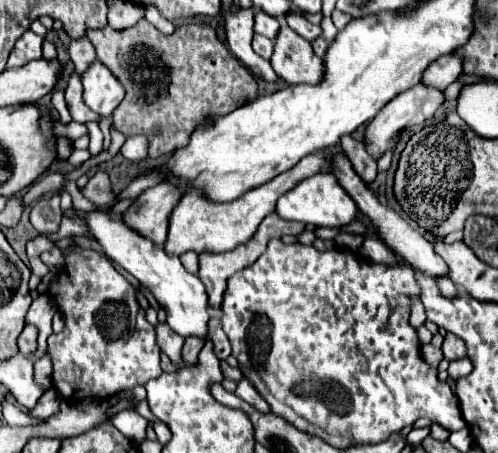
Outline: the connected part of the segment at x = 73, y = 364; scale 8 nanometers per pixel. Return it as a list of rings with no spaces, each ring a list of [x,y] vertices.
[[[73,248],[65,254],[65,268],[59,274],[59,282],[49,290],[49,296],[55,300],[65,318],[65,328],[59,334],[49,336],[47,354],[53,362],[53,386],[63,398],[89,398],[89,396],[113,396],[117,392],[129,390],[137,384],[147,384],[153,378],[161,376],[159,368],[159,346],[155,340],[155,328],[147,322],[145,310],[135,300],[135,288],[103,258],[99,252]]]

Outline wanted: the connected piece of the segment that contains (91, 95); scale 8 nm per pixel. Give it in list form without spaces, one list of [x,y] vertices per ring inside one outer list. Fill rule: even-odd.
[[[95,60],[81,76],[83,82],[83,102],[101,116],[111,116],[115,106],[123,100],[123,86],[117,82],[109,68]]]

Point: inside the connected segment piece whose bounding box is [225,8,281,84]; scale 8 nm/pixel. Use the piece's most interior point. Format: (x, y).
(239, 25)

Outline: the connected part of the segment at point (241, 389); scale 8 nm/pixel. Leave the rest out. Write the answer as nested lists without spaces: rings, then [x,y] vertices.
[[[241,380],[239,384],[237,384],[237,390],[235,390],[235,394],[239,396],[239,398],[243,398],[245,402],[249,402],[251,406],[255,406],[259,412],[271,412],[269,410],[269,404],[261,398],[261,394],[257,394],[257,390],[253,390],[253,384],[249,382],[249,380]]]

